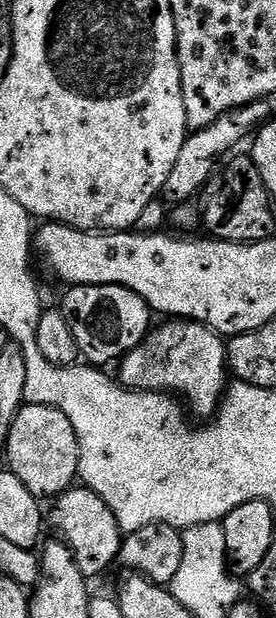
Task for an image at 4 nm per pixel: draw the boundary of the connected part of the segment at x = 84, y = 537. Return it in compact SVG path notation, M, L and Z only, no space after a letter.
M74 485L57 496L52 507L56 538L65 544L79 573L86 581L93 581L96 575L103 574L112 563L118 562L123 532L109 506L96 493L84 485Z

